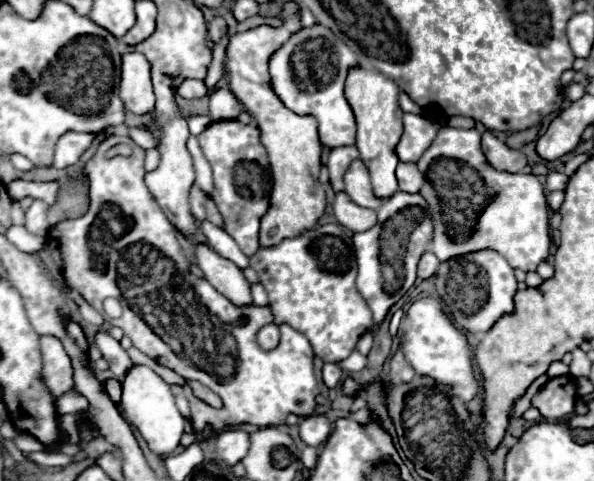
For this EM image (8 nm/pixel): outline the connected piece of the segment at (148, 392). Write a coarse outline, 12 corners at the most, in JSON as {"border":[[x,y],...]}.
{"border":[[150,367],[122,381],[120,407],[156,455],[184,435],[172,391]]}

